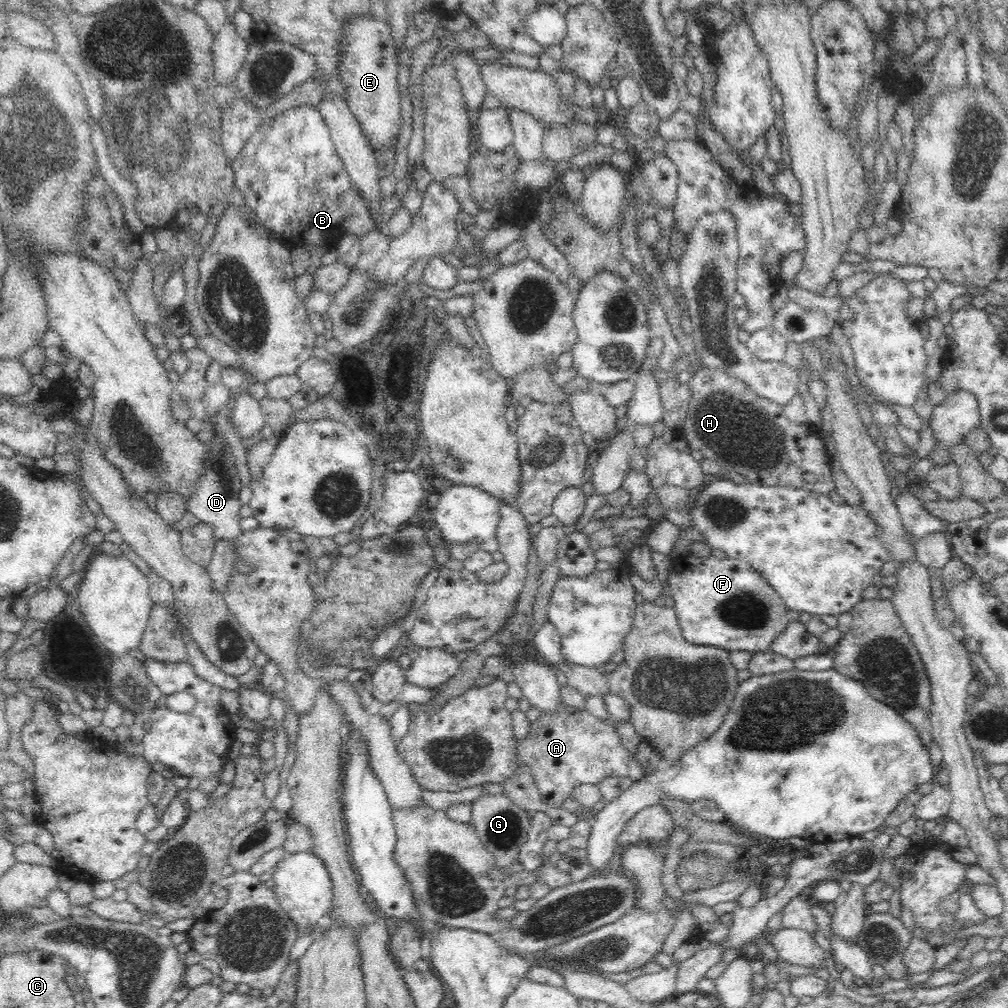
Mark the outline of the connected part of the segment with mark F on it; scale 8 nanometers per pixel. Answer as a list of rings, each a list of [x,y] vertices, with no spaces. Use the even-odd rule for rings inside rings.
[[[691,555],[678,558],[666,585],[671,588],[674,612],[682,636],[693,645],[708,645],[729,652],[766,652],[771,650],[776,637],[785,631],[790,622],[790,613],[781,596],[771,584],[744,561],[714,556],[698,559]]]

